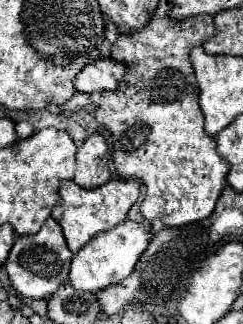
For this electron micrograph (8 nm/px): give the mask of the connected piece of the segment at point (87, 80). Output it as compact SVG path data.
M99 59L85 67L75 83L75 89L81 93L97 93L97 91L113 91L119 87L121 79L125 77L125 65L113 59Z

